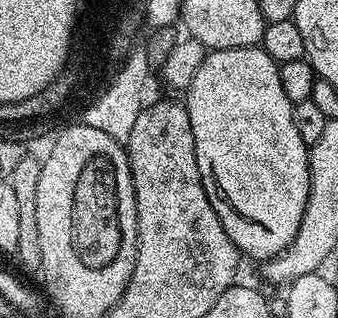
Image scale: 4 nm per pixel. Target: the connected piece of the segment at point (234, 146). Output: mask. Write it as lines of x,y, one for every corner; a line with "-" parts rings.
260,45
209,51
184,92
183,102
191,117
191,133
195,133
199,177
219,221
223,221
223,229
227,229
227,237
242,256
250,255
256,261
273,259
286,251
299,233
307,209
310,148
295,129
294,104
283,93
279,64

